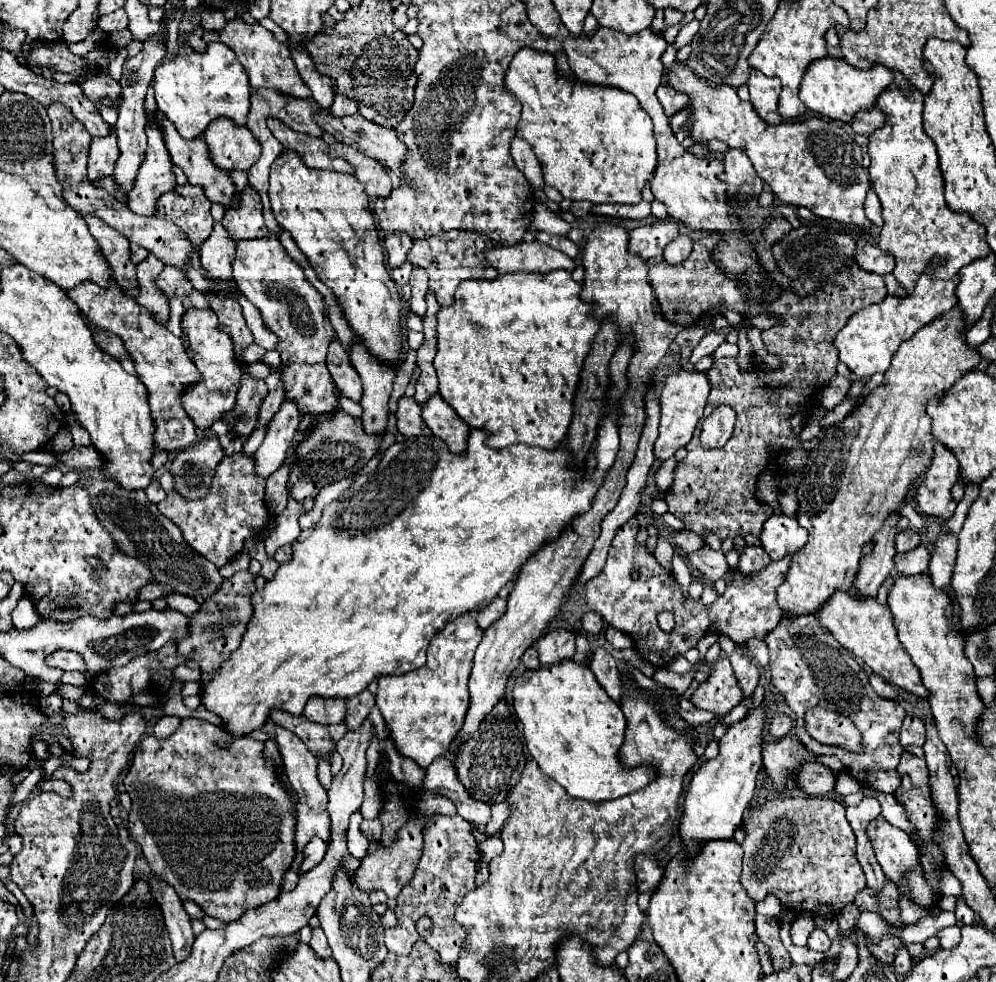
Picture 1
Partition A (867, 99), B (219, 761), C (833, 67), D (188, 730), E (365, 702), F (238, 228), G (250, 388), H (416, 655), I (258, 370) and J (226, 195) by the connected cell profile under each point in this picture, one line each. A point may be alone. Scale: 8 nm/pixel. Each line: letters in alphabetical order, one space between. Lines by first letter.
A C
B D
E
F
G
H
I
J

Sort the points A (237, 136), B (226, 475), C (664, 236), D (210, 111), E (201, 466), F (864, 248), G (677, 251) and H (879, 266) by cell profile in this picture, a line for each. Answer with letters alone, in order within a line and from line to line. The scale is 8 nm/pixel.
A
B
C
D
E
F H
G

